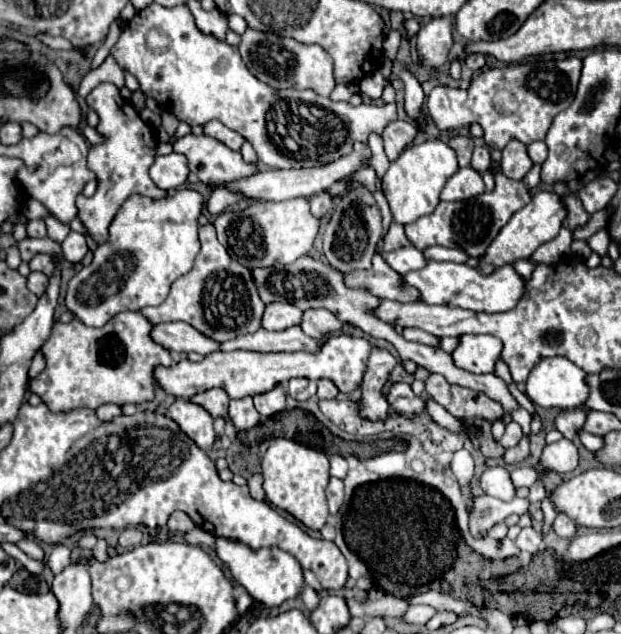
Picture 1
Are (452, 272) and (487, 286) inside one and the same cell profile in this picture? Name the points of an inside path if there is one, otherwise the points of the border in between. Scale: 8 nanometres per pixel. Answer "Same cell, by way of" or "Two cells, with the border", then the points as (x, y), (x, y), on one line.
Same cell, by way of (484, 283)

